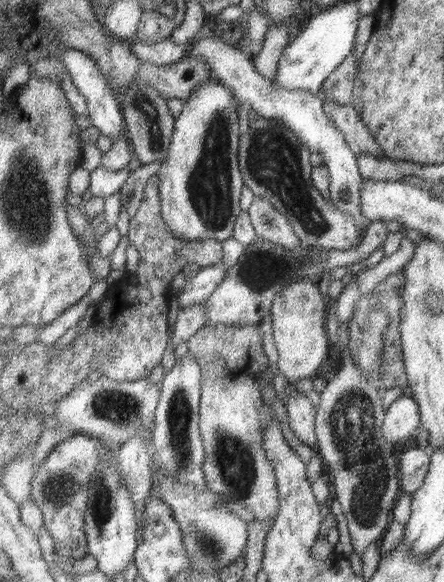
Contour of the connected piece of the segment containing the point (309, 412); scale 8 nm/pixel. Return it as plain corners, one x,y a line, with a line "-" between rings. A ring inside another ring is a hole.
297,381
291,383
294,385
294,390
291,391
285,405
289,427
301,442
314,449
318,444
315,427
317,410
311,404
311,400
296,389

